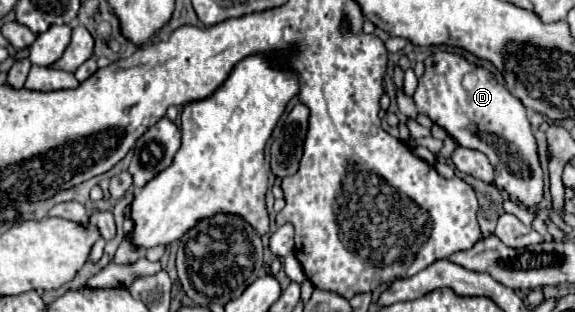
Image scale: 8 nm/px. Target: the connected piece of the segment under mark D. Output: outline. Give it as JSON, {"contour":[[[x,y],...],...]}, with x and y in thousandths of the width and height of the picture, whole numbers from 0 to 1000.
{"contour":[[[757,167],[739,192],[739,237],[729,250],[729,276],[718,301],[718,321],[725,333],[725,359],[746,372],[757,397],[777,417],[781,436],[791,442],[791,455],[805,474],[833,481],[840,487],[854,532],[861,538],[861,590],[878,609],[885,628],[899,635],[913,660],[930,660],[944,635],[944,551],[934,506],[934,462],[927,442],[923,397],[913,372],[913,340],[903,314],[896,314],[882,282],[875,282],[854,231],[847,231],[837,212],[816,205],[802,173],[791,167]]]}

